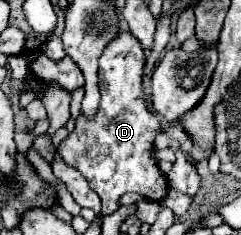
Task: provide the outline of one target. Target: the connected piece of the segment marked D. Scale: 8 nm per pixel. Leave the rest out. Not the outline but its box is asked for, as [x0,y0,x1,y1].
[57,33,167,215]

